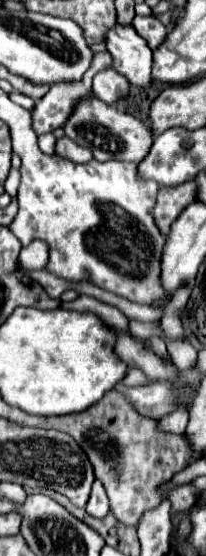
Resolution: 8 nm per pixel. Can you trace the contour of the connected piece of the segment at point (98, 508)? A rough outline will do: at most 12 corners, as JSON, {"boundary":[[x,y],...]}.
{"boundary":[[94,481],[86,513],[104,519],[110,511],[106,491]]}

